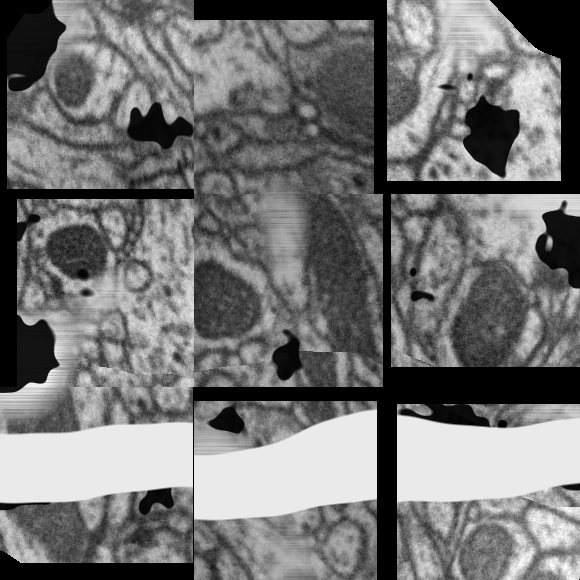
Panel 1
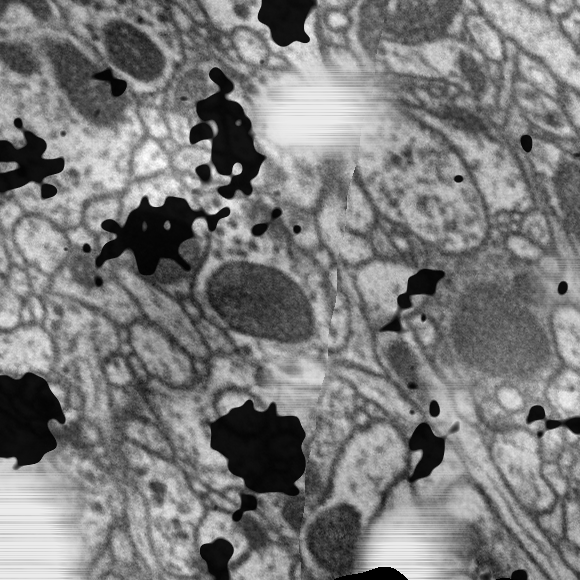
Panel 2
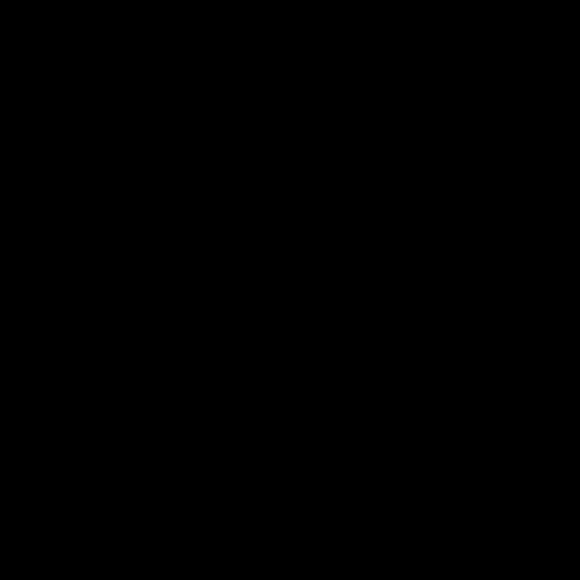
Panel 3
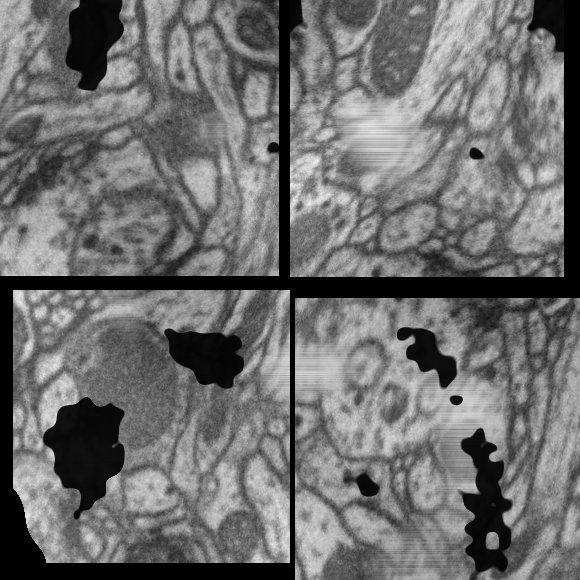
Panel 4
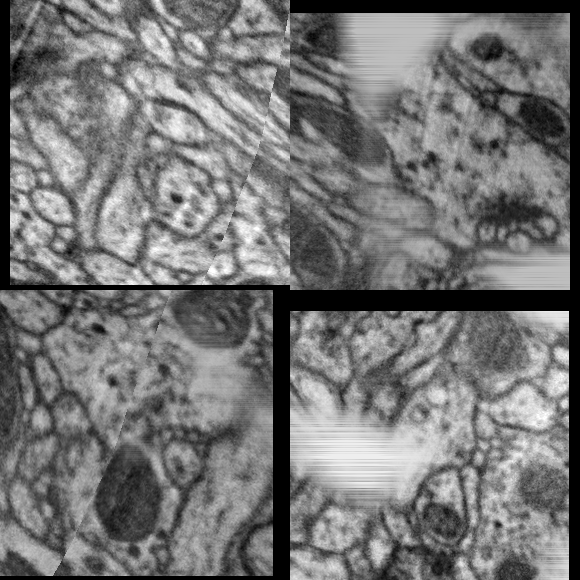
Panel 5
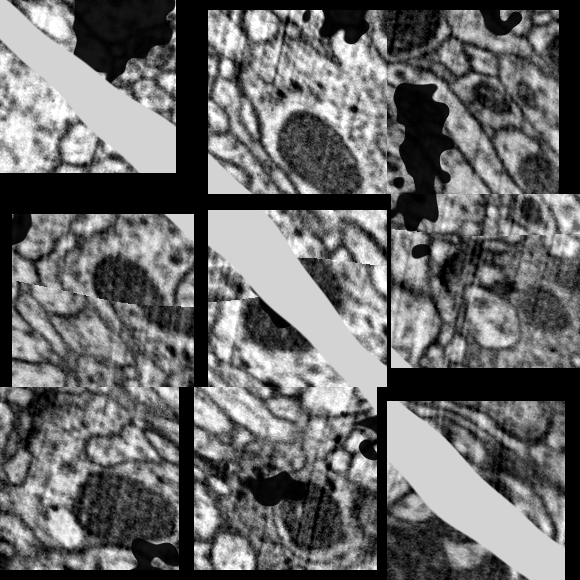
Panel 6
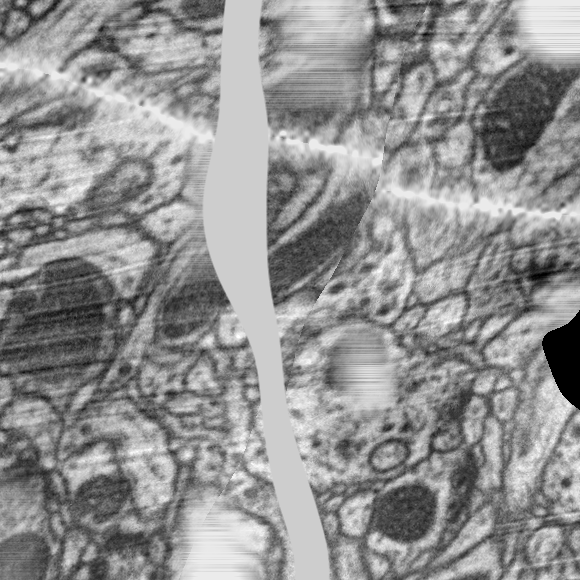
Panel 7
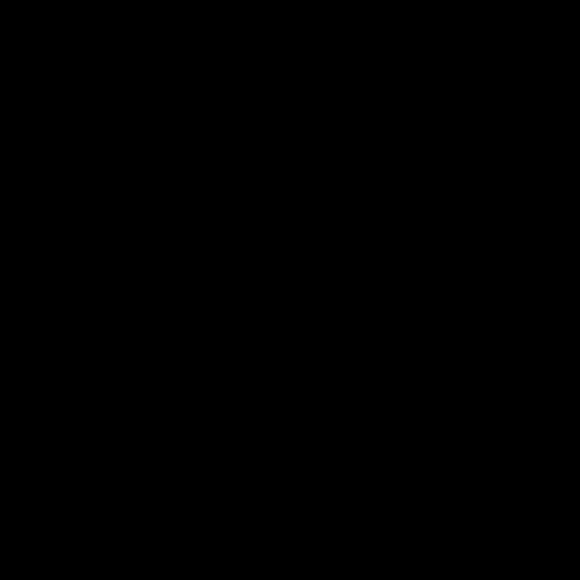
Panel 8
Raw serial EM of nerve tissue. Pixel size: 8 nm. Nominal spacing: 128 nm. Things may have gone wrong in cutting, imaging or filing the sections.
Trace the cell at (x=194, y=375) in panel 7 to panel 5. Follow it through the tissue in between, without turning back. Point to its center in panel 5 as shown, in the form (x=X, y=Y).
(x=320, y=398)

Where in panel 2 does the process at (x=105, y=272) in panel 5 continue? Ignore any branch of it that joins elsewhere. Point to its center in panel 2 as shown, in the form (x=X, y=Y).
(x=163, y=361)

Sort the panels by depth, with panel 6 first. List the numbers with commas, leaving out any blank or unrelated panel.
6, 2, 4, 7, 1, 5

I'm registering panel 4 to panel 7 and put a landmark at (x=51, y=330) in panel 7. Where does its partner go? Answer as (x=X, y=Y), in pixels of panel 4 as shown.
(x=125, y=392)

